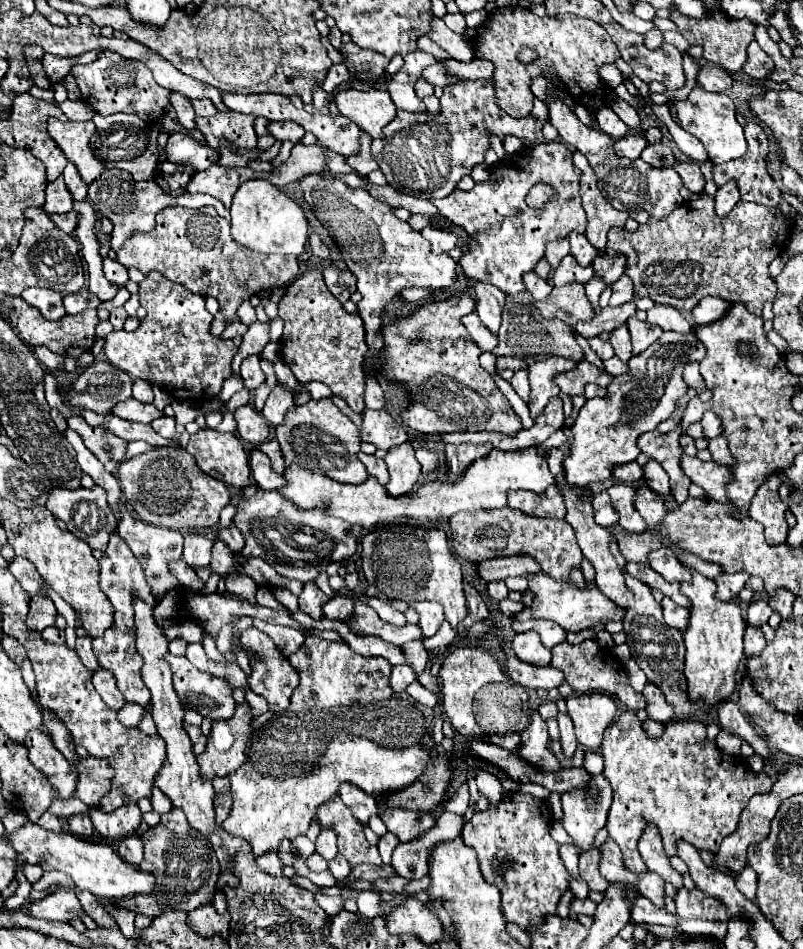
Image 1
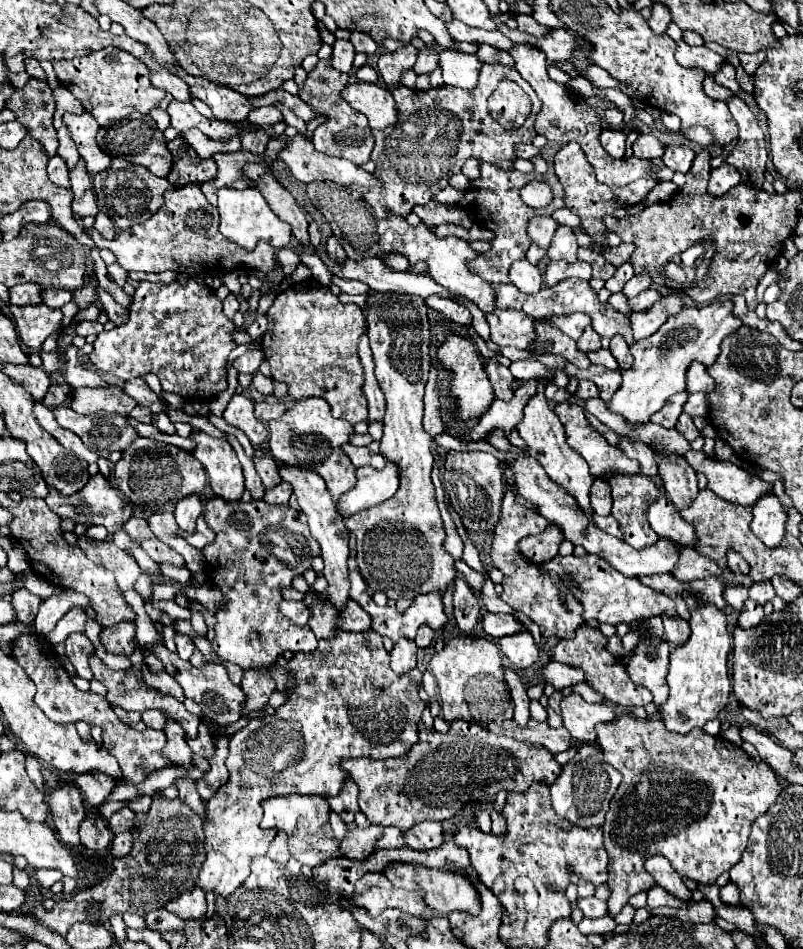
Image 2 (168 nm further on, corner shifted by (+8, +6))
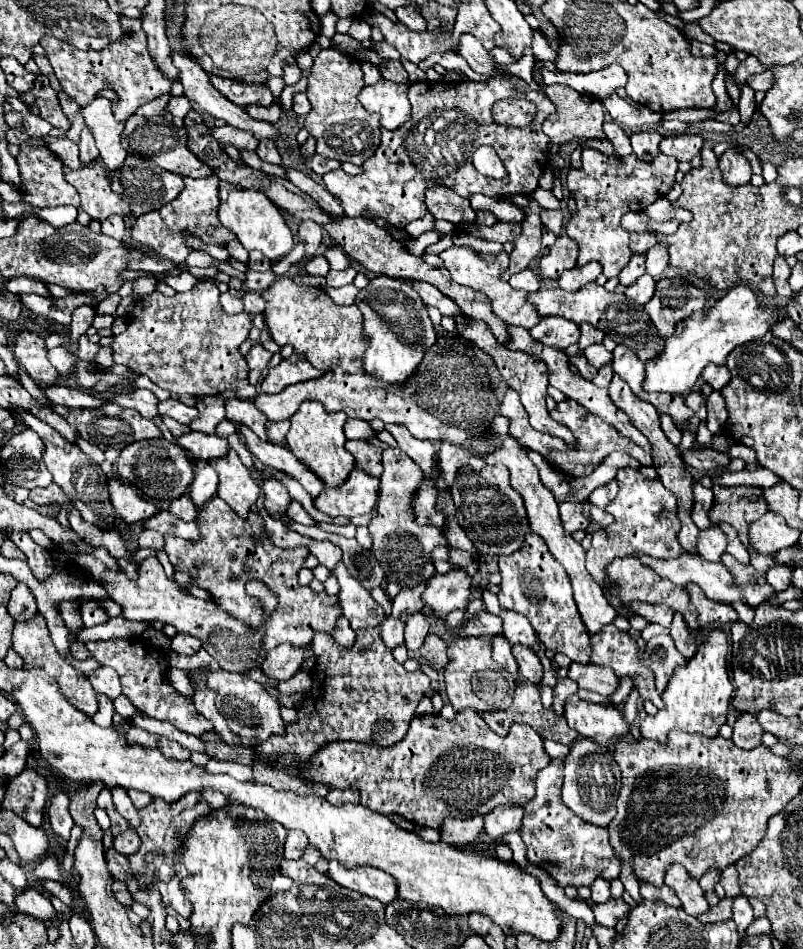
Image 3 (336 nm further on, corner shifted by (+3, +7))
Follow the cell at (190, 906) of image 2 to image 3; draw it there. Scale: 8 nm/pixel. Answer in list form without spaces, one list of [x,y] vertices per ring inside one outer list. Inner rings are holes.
[[[173,878],[173,880],[167,882],[167,884],[157,884],[157,890],[161,892],[161,900],[163,900],[165,906],[175,908],[183,918],[189,918],[189,914],[193,912],[193,906],[191,906],[191,902],[187,900],[185,890],[183,890],[183,886],[181,886],[179,880]]]

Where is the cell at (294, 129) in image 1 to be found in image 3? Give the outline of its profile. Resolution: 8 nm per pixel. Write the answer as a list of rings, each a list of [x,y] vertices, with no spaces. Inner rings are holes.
[[[273,102],[271,106],[247,106],[245,110],[249,112],[251,118],[265,120],[265,122],[277,122],[281,116],[281,106],[277,102]]]

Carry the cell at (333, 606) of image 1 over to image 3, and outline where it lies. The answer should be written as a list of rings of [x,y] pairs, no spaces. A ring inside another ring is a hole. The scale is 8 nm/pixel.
[[[385,616],[381,622],[379,622],[379,628],[381,628],[381,640],[389,646],[389,648],[395,648],[397,644],[403,644],[403,622],[399,622],[395,616]]]

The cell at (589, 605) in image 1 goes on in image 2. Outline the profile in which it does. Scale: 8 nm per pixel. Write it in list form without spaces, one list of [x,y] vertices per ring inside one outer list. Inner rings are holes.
[[[558,555],[550,559],[548,563],[544,563],[542,569],[558,573],[558,577],[564,583],[574,583],[574,585],[568,585],[568,589],[574,591],[574,595],[582,603],[586,621],[598,619],[600,623],[618,625],[618,623],[632,623],[636,619],[650,619],[654,615],[666,615],[666,613],[672,617],[678,617],[674,609],[674,601],[670,601],[670,597],[662,595],[660,591],[652,591],[650,587],[642,585],[634,577],[624,577],[610,563],[606,563],[606,559],[598,559],[598,555],[582,555],[582,557]]]

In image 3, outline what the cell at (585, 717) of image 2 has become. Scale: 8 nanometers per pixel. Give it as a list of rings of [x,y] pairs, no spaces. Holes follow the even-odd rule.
[[[575,694],[565,702],[565,720],[583,738],[591,738],[603,746],[629,734],[629,724],[617,708],[579,700]]]

